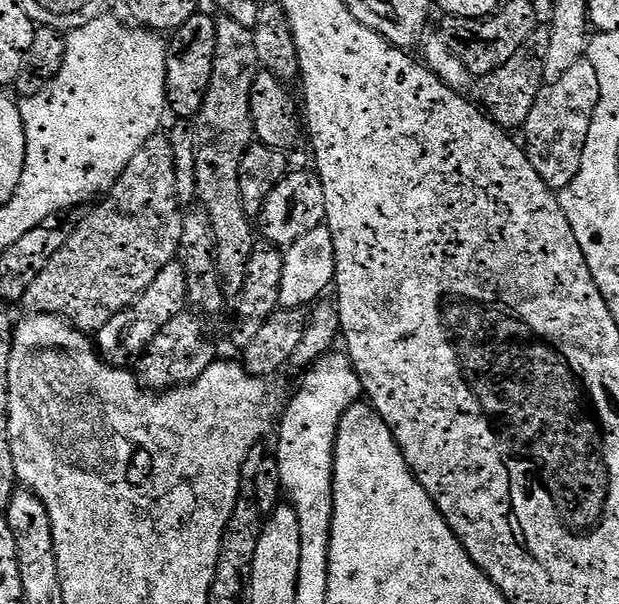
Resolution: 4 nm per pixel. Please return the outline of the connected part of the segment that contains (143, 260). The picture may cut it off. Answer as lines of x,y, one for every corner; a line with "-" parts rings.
158,133
131,157
127,169
96,204
98,207
80,220
63,249
31,282
23,298
26,312
60,315
82,333
100,331
116,312
130,307
166,265
178,258
183,211
177,208
177,199
174,153
168,138

